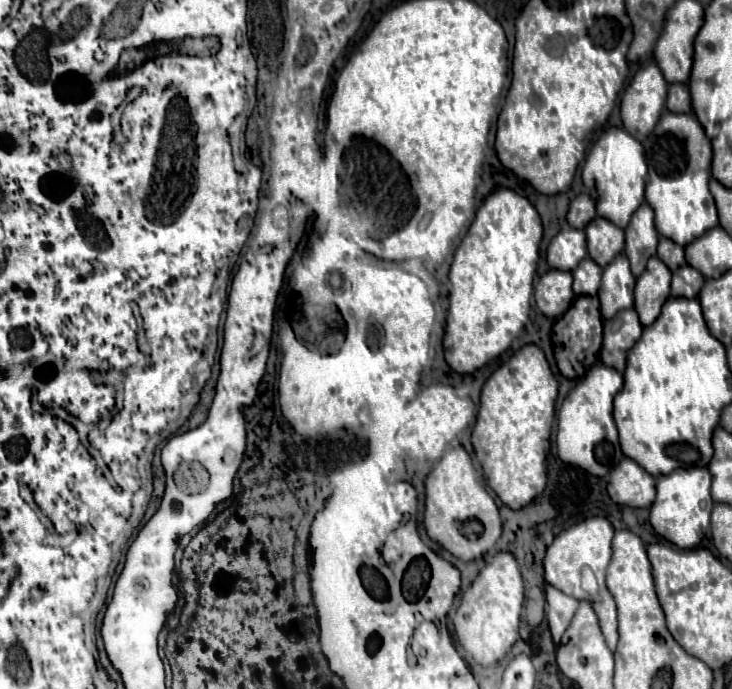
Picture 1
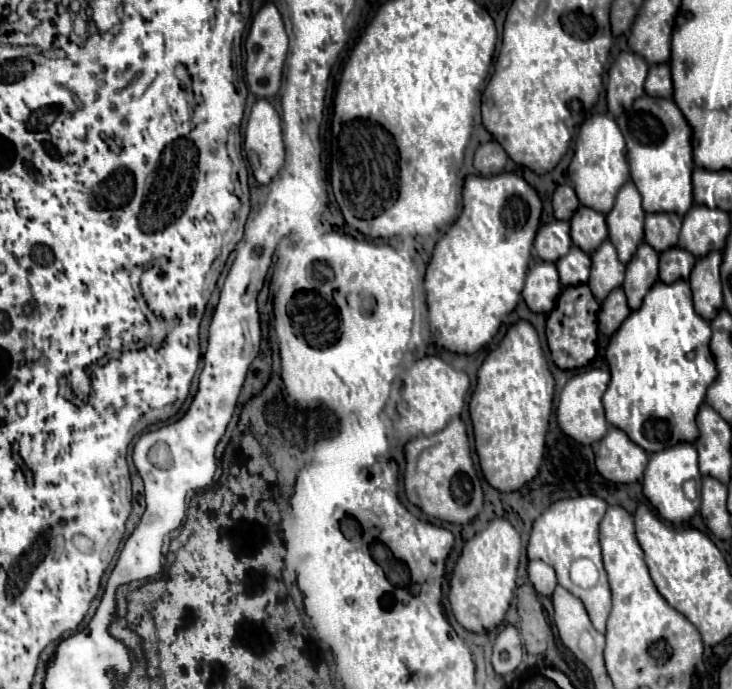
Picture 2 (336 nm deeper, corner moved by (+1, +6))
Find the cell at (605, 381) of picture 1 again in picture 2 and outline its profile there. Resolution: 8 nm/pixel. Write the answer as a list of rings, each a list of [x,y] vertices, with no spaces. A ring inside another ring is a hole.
[[[588,369],[578,375],[574,375],[560,393],[560,403],[556,409],[556,421],[562,433],[572,437],[574,441],[582,445],[592,445],[604,437],[604,431],[608,431],[608,421],[604,417],[602,407],[602,395],[610,383],[610,371],[606,369]]]

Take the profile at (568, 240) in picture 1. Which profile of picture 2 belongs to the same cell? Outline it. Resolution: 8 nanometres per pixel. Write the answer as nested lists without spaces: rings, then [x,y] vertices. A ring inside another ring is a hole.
[[[554,221],[554,223],[542,225],[536,235],[534,247],[536,247],[538,257],[544,261],[554,263],[556,259],[564,257],[572,247],[570,223],[568,221]]]

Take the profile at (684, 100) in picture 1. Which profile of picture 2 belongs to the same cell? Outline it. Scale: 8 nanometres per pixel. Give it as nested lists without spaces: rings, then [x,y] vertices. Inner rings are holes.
[[[666,63],[650,65],[644,89],[652,97],[672,99],[672,75],[670,75],[670,67]]]

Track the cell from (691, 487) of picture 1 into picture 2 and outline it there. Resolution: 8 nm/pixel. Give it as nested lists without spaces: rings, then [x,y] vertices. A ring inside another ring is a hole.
[[[678,443],[676,447],[668,447],[664,451],[652,453],[648,467],[644,471],[644,495],[652,503],[652,507],[672,525],[682,525],[692,519],[692,515],[700,509],[700,501],[688,501],[682,491],[682,483],[686,479],[698,479],[698,453],[692,443]]]

